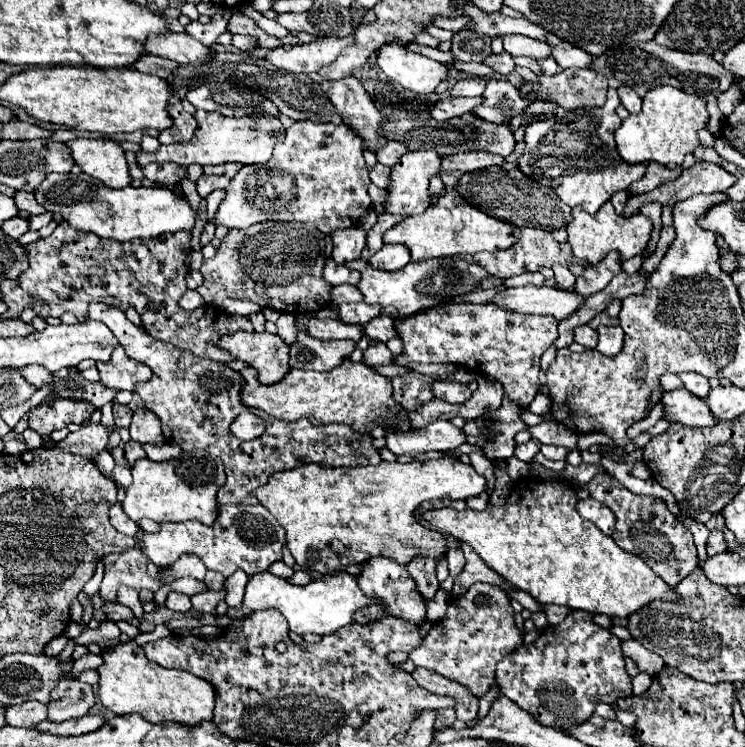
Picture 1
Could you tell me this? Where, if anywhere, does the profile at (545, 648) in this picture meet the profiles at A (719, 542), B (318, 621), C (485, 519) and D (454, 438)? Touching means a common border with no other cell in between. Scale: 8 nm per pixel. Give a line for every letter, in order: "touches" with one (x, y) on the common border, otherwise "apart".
A: apart
B: apart
C: touches (582, 609)
D: apart

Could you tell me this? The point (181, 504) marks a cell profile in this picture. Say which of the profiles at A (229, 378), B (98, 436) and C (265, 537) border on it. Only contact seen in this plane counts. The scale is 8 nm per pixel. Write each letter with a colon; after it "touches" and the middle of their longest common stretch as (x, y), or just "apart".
A: touches (222, 463)
B: apart
C: touches (195, 520)

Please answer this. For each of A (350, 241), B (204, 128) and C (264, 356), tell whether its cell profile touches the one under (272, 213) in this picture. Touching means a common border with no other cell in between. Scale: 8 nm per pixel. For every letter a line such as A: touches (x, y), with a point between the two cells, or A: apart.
A: touches (344, 228)
B: touches (271, 153)
C: apart

